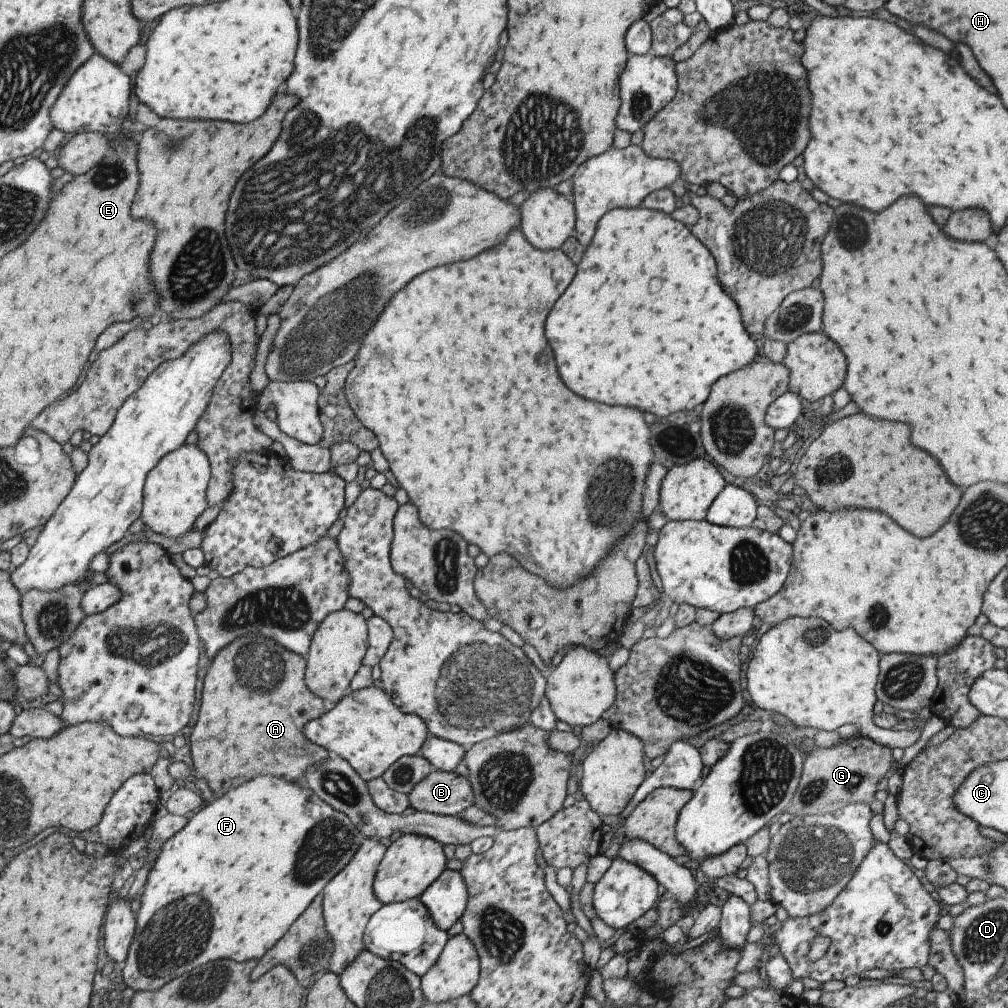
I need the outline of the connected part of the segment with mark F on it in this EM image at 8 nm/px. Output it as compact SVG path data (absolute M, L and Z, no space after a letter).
M275 776L253 778L253 780L233 788L231 792L227 792L227 796L221 796L219 800L215 800L215 802L207 804L205 808L201 808L199 812L193 813L192 817L187 819L185 826L173 834L171 840L164 844L150 870L144 893L140 898L140 909L136 913L138 931L122 968L122 978L127 986L135 992L158 991L170 983L171 978L177 978L183 972L189 972L195 966L217 960L217 958L229 958L235 962L261 958L261 954L272 947L281 938L281 935L287 932L295 919L310 905L314 896L322 891L325 883L347 864L364 839L360 830L357 830L357 827L354 827L342 812L336 811L323 802L305 783L301 782L301 784L303 786L299 786L295 782L285 782L283 778L275 778Z

